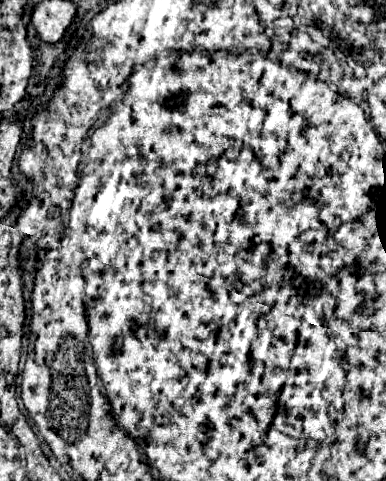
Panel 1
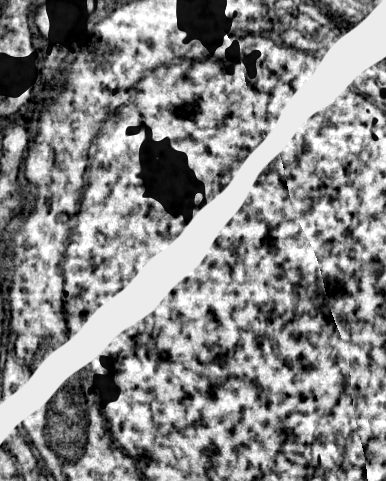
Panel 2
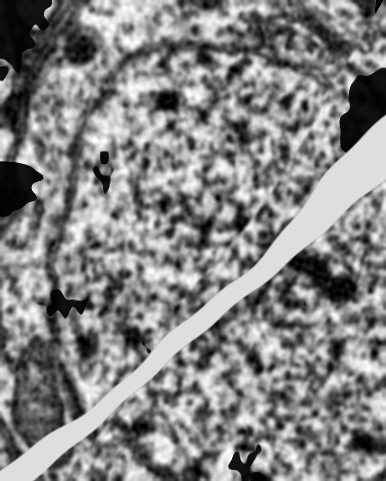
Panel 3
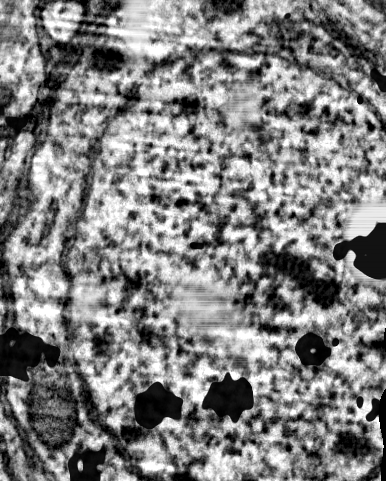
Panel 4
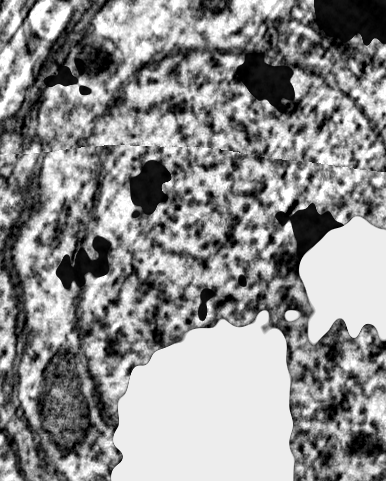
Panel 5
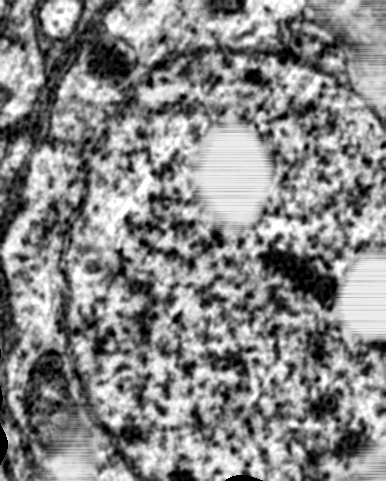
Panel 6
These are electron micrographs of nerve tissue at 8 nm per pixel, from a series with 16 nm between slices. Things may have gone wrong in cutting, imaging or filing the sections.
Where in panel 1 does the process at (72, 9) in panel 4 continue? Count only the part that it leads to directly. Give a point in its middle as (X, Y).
(52, 18)

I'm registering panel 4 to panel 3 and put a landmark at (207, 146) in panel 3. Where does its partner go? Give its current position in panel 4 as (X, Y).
(225, 147)

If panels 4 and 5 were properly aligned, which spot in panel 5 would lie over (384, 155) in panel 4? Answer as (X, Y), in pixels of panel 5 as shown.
(372, 155)

